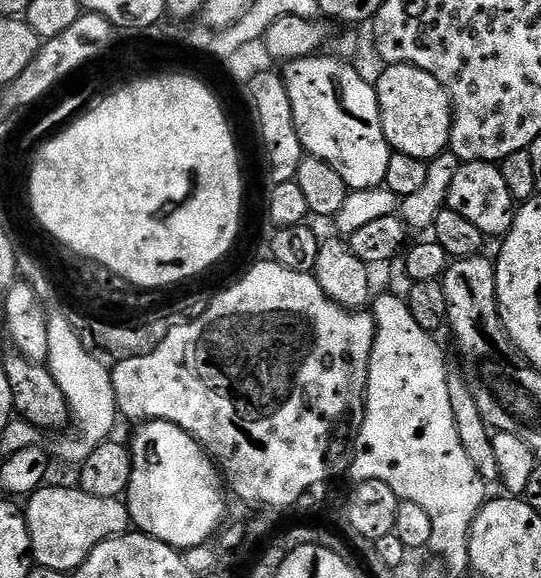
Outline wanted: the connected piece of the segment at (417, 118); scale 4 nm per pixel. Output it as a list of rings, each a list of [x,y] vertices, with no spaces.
[[[386,64],[383,69],[376,79],[376,87],[384,138],[394,152],[434,162],[450,146],[450,131],[454,125],[450,95],[439,80],[414,64]]]

